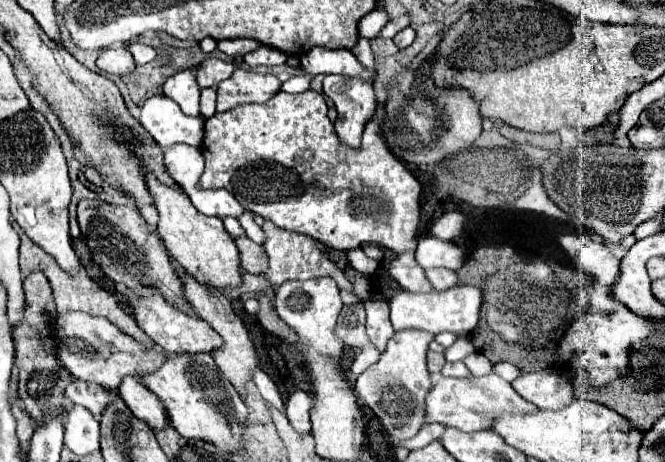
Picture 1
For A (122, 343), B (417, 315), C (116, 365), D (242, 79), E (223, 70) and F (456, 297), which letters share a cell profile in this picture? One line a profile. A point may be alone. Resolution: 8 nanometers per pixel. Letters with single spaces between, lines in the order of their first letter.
A C
B F
D
E

